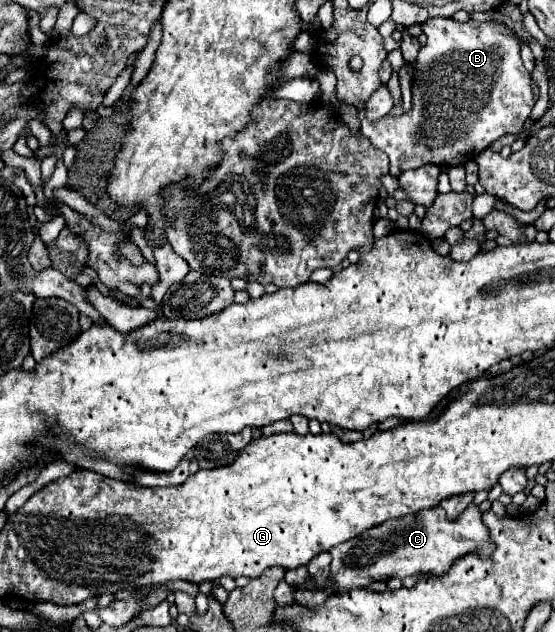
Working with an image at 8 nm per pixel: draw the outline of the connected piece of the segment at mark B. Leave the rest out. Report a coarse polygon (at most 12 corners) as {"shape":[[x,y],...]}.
{"shape":[[431,18],[413,108],[361,134],[389,174],[519,134],[535,96],[499,22]]}

